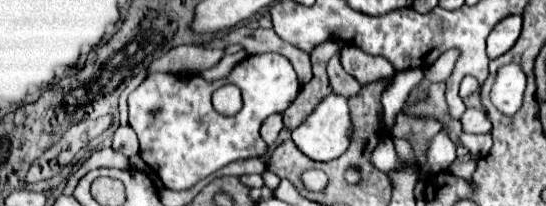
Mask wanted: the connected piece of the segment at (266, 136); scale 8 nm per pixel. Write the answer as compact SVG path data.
M275 113L275 115L267 117L265 123L263 123L263 129L261 129L263 141L267 145L273 145L277 141L277 135L279 135L281 129L283 129L283 115L281 113Z

